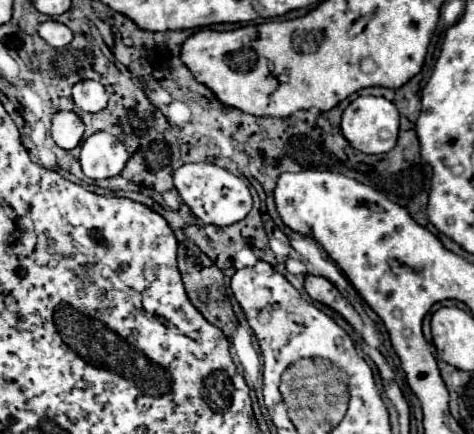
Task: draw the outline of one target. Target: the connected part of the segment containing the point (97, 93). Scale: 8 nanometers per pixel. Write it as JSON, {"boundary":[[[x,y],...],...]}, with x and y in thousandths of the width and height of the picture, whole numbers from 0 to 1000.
{"boundary":[[[173,184],[156,194],[152,226],[160,244],[173,249],[177,258],[211,258],[224,249],[224,235],[228,235],[219,198],[203,184]]]}

